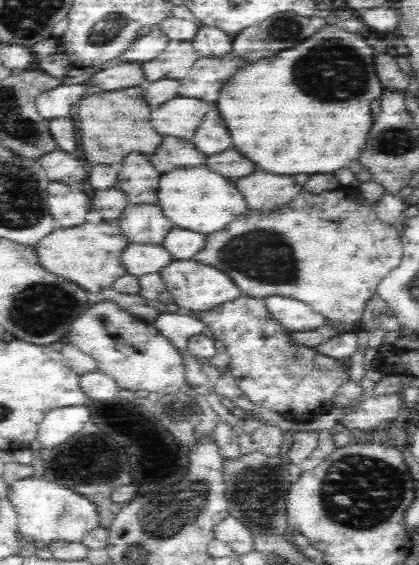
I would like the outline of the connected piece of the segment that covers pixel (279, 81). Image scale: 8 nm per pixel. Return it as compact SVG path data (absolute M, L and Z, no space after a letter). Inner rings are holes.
M326 26L322 28L314 37L306 39L304 43L296 45L294 49L287 49L280 51L280 55L272 57L272 59L260 59L244 69L240 69L220 91L220 97L216 101L216 109L218 109L218 115L222 117L228 133L230 133L230 139L232 139L232 145L234 149L238 149L238 153L242 153L246 159L254 161L262 171L268 171L268 173L276 173L276 175L298 175L298 173L308 173L308 175L314 175L314 173L332 173L340 167L344 167L346 163L350 163L352 159L356 159L364 147L364 139L370 131L370 125L373 124L370 119L370 103L374 99L380 97L381 83L376 77L376 70L374 70L374 63L371 56L373 55L373 49L367 44L365 39L360 37L359 33L346 33L342 29L338 29L338 26Z

